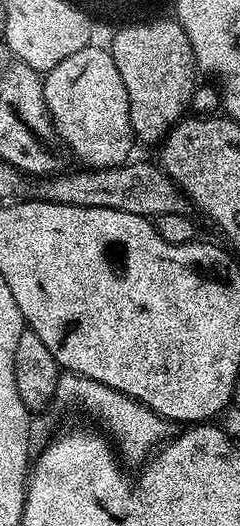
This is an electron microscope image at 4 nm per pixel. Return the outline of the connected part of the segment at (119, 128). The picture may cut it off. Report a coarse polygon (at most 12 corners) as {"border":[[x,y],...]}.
{"border":[[107,47],[43,73],[63,147],[103,170],[129,163],[130,102]]}

